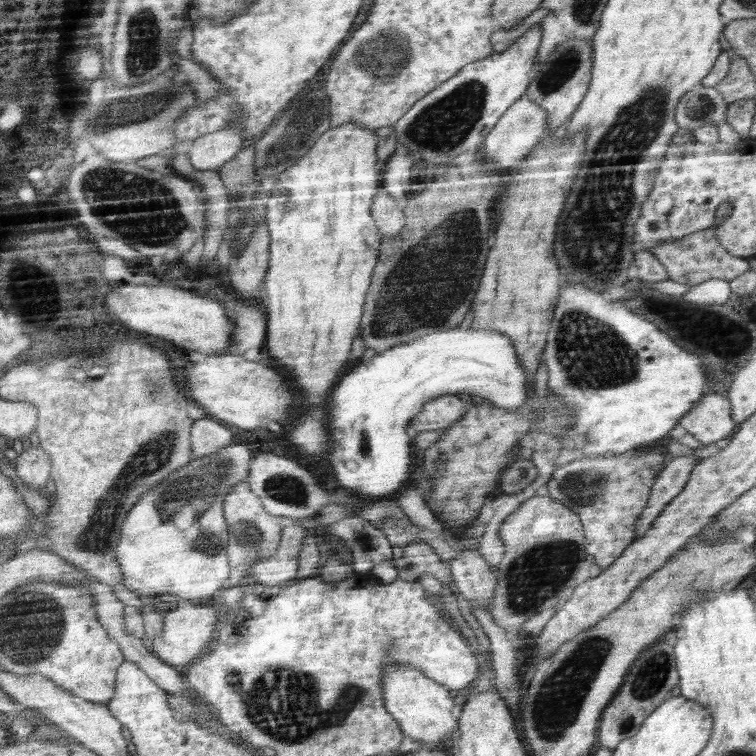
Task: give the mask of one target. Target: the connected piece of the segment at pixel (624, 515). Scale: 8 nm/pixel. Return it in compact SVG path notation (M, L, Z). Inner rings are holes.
M633 449L616 456L584 456L552 473L547 484L549 496L578 513L584 527L586 552L602 570L608 569L633 544L638 517L649 504L650 489L664 466L664 457L658 450Z

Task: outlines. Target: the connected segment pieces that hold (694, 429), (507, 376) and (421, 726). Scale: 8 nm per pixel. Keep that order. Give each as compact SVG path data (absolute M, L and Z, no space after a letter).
M706 394L680 424L701 445L714 444L736 432L736 422L732 420L732 405L728 398L720 394Z
M460 325L452 327L450 329L442 329L438 331L432 331L430 334L418 337L418 339L412 339L408 343L400 343L394 345L394 347L384 350L380 353L376 353L372 359L368 360L366 364L358 361L354 363L350 370L346 371L346 374L342 375L342 378L338 381L337 385L334 385L334 389L330 391L330 397L328 397L328 422L327 430L330 434L330 444L328 448L328 465L330 473L333 476L333 480L336 481L338 486L342 486L348 490L351 495L359 495L360 497L366 497L368 500L393 500L395 495L408 484L408 478L412 476L412 456L414 456L414 438L409 434L408 429L410 422L417 416L418 412L433 398L441 397L446 394L460 394L465 392L466 394L478 396L481 400L484 400L486 404L494 406L494 408L502 408L502 410L510 410L510 412L516 412L520 410L524 404L526 404L526 398L528 398L528 384L529 380L526 378L526 370L520 365L518 361L518 354L514 349L512 339L506 335L506 333L500 333L500 331L492 331L490 329L484 330L472 330L472 328L460 328Z
M390 664L390 670L382 676L382 693L385 694L385 704L389 715L401 725L404 736L418 740L420 744L442 744L452 746L453 735L456 733L459 721L451 716L454 706L454 693L428 678L424 672L404 666L404 664Z

